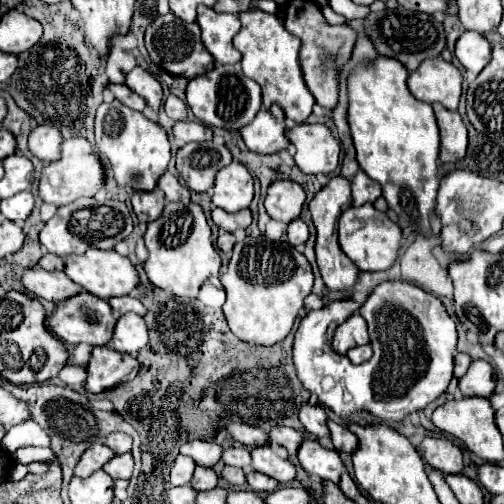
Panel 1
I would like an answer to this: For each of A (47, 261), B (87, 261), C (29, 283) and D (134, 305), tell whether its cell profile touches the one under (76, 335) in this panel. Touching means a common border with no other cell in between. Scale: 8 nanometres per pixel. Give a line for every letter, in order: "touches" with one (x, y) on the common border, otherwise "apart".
A: apart
B: touches (95, 295)
C: touches (69, 296)
D: touches (112, 309)

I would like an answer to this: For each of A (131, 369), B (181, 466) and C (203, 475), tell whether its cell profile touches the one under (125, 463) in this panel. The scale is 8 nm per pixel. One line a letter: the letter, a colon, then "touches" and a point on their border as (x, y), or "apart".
A: apart
B: apart
C: apart

